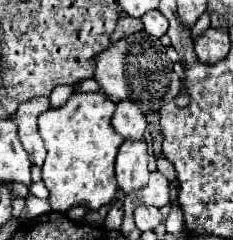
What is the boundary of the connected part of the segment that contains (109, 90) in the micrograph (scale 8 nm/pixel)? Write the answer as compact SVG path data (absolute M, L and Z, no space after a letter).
M145 31L133 33L113 43L109 49L97 55L95 65L95 81L101 85L101 91L115 103L123 99L133 101L143 113L159 111L163 105L171 103L179 93L181 79L173 71L173 61L169 61L161 41L149 37Z

